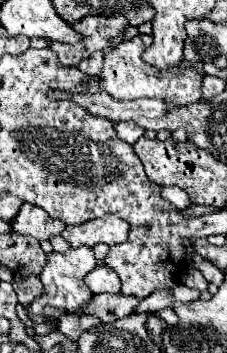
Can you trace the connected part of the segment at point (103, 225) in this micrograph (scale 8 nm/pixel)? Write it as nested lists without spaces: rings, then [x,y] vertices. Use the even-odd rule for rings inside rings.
[[[105,214],[95,220],[87,220],[79,226],[67,226],[65,232],[61,234],[73,248],[79,246],[97,246],[97,244],[121,244],[127,240],[129,234],[129,224],[113,214]]]

